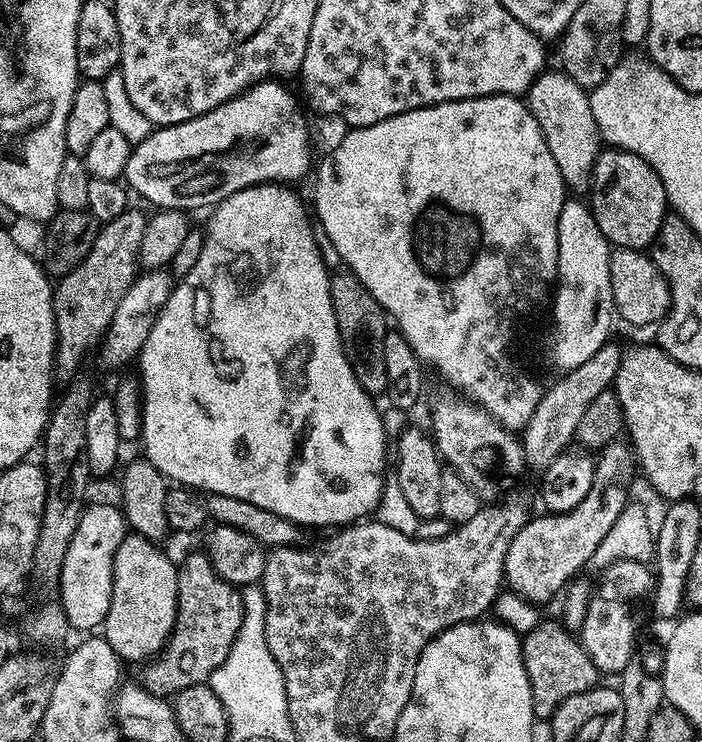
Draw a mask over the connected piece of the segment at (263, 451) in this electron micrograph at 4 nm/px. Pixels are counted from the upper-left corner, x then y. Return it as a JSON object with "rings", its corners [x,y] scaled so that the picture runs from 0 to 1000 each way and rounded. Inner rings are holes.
{"rings":[[[393,245],[359,249],[322,265],[306,278],[302,298],[296,302],[296,319],[292,321],[291,330],[285,329],[282,334],[282,353],[246,387],[234,415],[222,425],[219,439],[197,481],[197,518],[202,524],[202,575],[198,592],[205,596],[204,613],[212,624],[252,654],[289,660],[296,666],[339,671],[432,709],[496,709],[517,702],[523,690],[524,694],[534,691],[544,637],[548,635],[547,571],[524,535],[528,532],[513,518],[509,497],[501,497],[503,487],[481,450],[476,412],[470,407],[470,365],[456,346],[456,334],[444,319],[444,307],[433,292],[433,280],[427,276],[426,267],[409,256],[409,252]]]}

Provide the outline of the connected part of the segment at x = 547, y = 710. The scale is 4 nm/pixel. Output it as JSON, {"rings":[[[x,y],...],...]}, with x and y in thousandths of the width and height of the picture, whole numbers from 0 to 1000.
{"rings":[[[771,834],[769,841],[744,863],[746,896],[758,931],[758,964],[764,968],[785,968],[802,943],[836,927],[850,926],[858,915],[858,907],[846,898],[839,875],[832,875],[815,858],[819,856],[796,834],[792,836]]]}

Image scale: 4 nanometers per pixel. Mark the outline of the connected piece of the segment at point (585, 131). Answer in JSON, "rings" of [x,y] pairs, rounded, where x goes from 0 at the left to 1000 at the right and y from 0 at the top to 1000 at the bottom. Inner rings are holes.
{"rings":[[[776,94],[765,102],[759,113],[752,119],[749,125],[749,139],[752,147],[761,154],[766,170],[778,189],[778,197],[783,208],[789,208],[789,218],[795,224],[795,235],[801,235],[805,249],[821,259],[826,259],[839,252],[843,241],[843,225],[849,222],[849,216],[855,212],[858,204],[858,190],[852,164],[846,164],[846,148],[839,125],[818,105],[812,105],[801,94]]]}

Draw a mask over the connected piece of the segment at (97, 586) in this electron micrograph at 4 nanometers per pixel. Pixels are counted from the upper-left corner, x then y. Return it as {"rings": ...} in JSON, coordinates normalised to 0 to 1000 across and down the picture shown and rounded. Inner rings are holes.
{"rings":[[[125,679],[115,689],[114,702],[108,713],[117,722],[142,725],[142,741],[140,741],[140,757],[128,757],[128,749],[134,741],[128,741],[128,733],[120,733],[117,749],[108,763],[87,765],[83,792],[85,807],[83,815],[93,825],[98,848],[108,846],[114,854],[125,854],[141,848],[147,842],[151,827],[157,822],[157,806],[160,805],[160,775],[162,774],[162,755],[168,747],[168,739],[174,736],[179,721],[179,702],[175,689],[167,681],[145,682],[144,679]]]}

